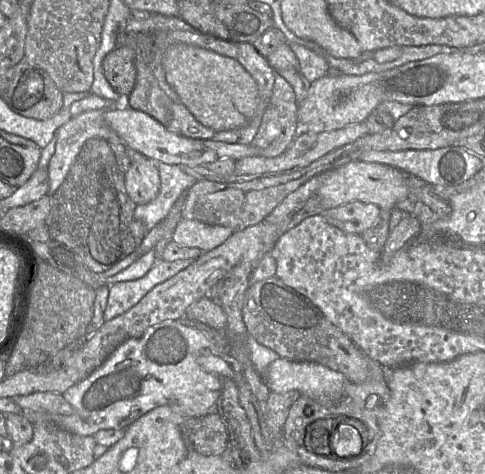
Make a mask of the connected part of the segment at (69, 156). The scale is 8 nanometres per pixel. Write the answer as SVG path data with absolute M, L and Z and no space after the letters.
M107 109L90 110L71 118L66 124L57 130L57 143L53 156L47 166L49 178L48 196L51 196L66 178L70 167L79 154L84 143L92 138L102 138L108 141L110 145L119 145L122 140L118 134L112 130L104 119Z

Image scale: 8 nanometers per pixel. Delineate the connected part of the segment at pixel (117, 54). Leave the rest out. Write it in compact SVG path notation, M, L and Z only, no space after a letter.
M129 46L115 47L104 58L103 72L118 94L129 96L136 84L135 50Z

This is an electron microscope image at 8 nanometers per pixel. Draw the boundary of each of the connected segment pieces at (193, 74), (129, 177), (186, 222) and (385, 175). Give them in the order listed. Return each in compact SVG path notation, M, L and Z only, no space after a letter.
M184 43L170 45L163 54L166 79L177 92L180 102L204 126L215 132L233 130L247 125L255 116L259 104L259 89L250 73L234 58Z
M147 158L143 162L131 164L125 174L125 188L136 205L154 200L160 191L158 163Z
M182 218L173 233L172 241L180 246L196 247L207 252L221 245L233 232L229 227Z
M355 160L322 174L322 183L317 191L323 211L349 202L375 204L382 210L393 210L408 196L408 186L404 172L386 164Z

